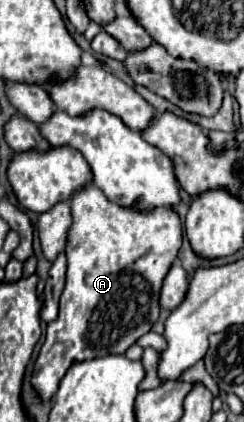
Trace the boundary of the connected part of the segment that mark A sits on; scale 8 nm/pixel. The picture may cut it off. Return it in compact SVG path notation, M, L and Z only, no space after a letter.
M88 183L76 191L70 199L72 209L72 227L66 241L68 257L68 275L66 287L60 297L60 313L54 321L48 323L46 341L38 353L32 373L32 389L40 401L50 401L58 389L60 379L68 367L76 361L104 357L110 353L124 353L134 345L144 333L152 329L160 313L160 281L168 273L168 265L178 255L182 247L182 225L176 211L170 207L154 207L150 211L140 211L136 207L122 207L114 201L108 201L96 185Z

